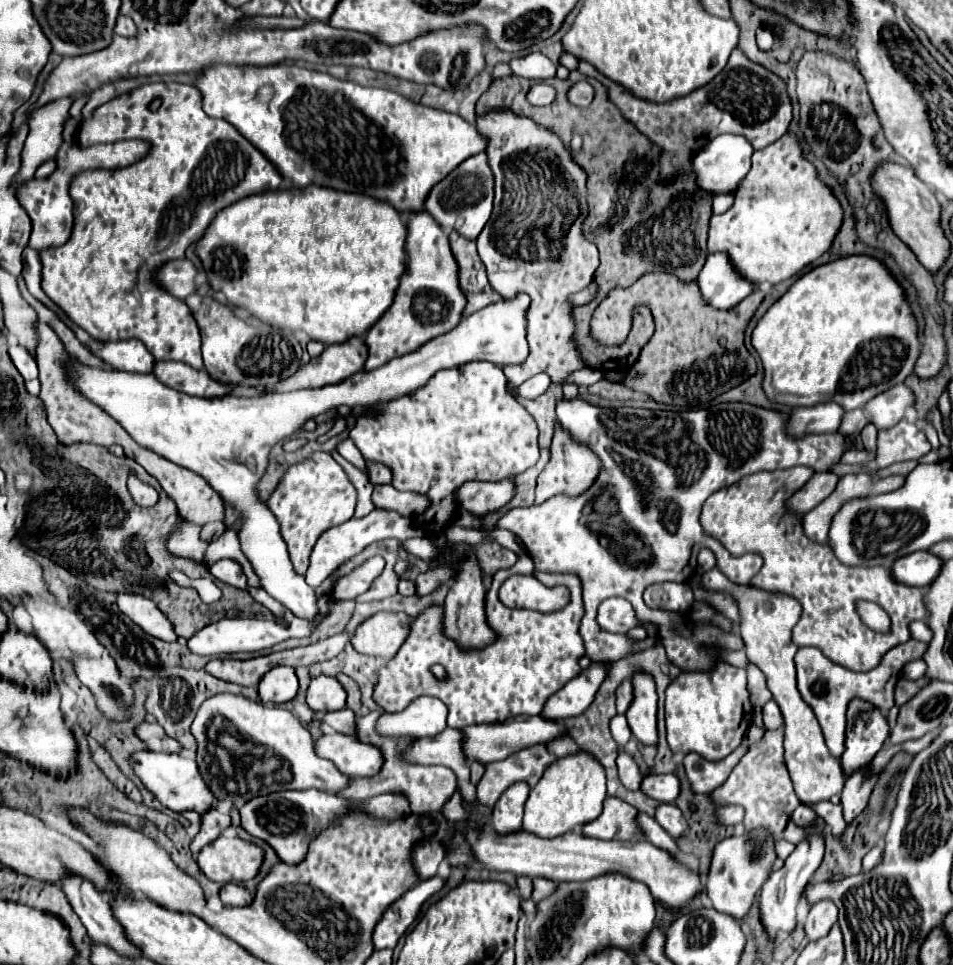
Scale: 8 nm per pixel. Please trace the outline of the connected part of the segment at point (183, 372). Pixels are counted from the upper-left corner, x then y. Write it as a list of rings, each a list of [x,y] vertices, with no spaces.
[[[155,362],[153,374],[165,386],[179,390],[179,392],[185,392],[185,394],[203,396],[203,398],[229,394],[229,388],[211,380],[205,370],[195,370],[195,368],[181,364],[181,362]]]

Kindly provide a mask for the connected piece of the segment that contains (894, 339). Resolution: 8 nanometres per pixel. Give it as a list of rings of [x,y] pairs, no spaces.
[[[849,256],[817,266],[801,276],[757,322],[751,344],[763,364],[763,392],[771,402],[799,408],[837,402],[845,412],[863,408],[873,396],[901,384],[919,356],[917,326],[901,286],[875,258]]]

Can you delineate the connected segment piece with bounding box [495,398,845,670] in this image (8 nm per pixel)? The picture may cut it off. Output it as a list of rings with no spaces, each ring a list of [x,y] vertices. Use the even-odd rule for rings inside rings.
[[[579,398],[569,402],[559,400],[557,420],[569,436],[573,436],[573,440],[599,456],[599,476],[591,488],[579,496],[557,494],[543,504],[511,508],[495,526],[521,538],[537,572],[577,574],[581,578],[585,616],[579,634],[583,638],[587,658],[593,662],[615,662],[643,651],[655,643],[653,638],[657,638],[657,626],[659,640],[663,640],[669,660],[675,660],[681,670],[709,670],[713,666],[715,656],[707,654],[701,648],[703,644],[729,650],[743,648],[741,636],[727,634],[733,632],[731,620],[715,612],[711,604],[693,602],[689,618],[697,624],[709,624],[693,626],[687,618],[683,622],[683,614],[647,608],[641,596],[643,590],[655,582],[687,582],[697,568],[699,548],[712,549],[717,568],[731,582],[749,584],[761,570],[763,558],[759,554],[733,558],[715,538],[705,536],[699,526],[699,514],[703,502],[713,492],[741,480],[747,474],[793,466],[809,466],[817,472],[825,472],[831,464],[839,462],[845,452],[841,434],[833,432],[789,440],[783,432],[785,416],[787,414],[743,402],[727,402],[713,408],[683,412],[677,408],[605,410]],[[627,462],[635,464],[633,468],[645,468],[647,478],[637,480],[633,468],[629,468],[631,472],[627,474]],[[601,600],[605,600],[605,604],[597,614]],[[635,626],[643,626],[647,630],[649,637],[643,642],[617,636],[627,634]]]

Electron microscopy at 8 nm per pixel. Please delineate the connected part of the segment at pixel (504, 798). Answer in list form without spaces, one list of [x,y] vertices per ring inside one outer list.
[[[517,782],[511,784],[493,806],[493,828],[499,834],[509,834],[521,830],[523,804],[529,796],[529,784]]]

